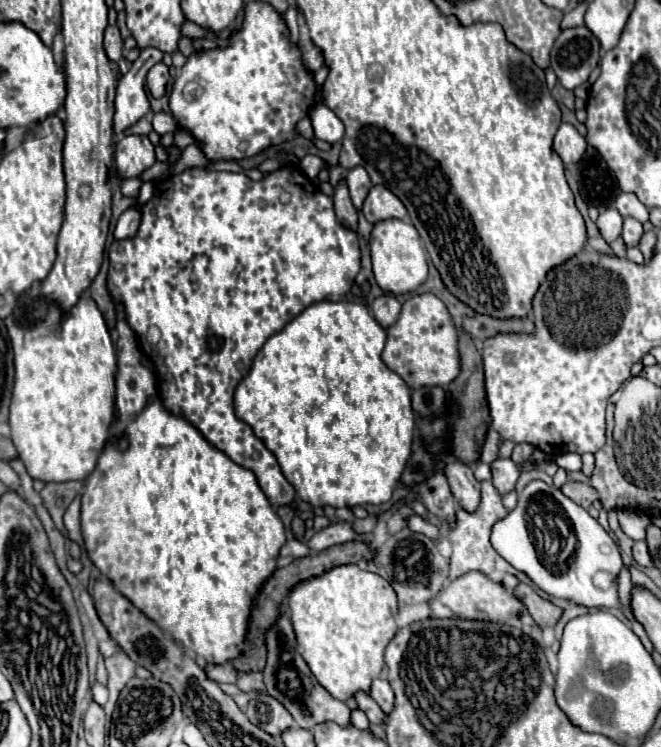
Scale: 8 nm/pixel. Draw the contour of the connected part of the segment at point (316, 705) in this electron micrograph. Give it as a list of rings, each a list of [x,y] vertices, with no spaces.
[[[282,611],[274,625],[266,631],[266,667],[262,669],[264,689],[268,695],[278,699],[294,717],[296,725],[302,729],[312,729],[322,721],[336,721],[338,725],[350,723],[350,709],[346,703],[334,699],[312,675],[302,655],[296,651],[296,637],[292,631],[292,623],[288,615]]]

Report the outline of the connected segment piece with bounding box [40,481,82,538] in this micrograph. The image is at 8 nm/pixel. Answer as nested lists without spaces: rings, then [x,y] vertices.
[[[66,481],[66,483],[46,483],[46,487],[42,489],[42,499],[44,505],[48,509],[48,513],[52,515],[56,527],[62,531],[62,535],[68,538],[68,531],[62,525],[62,513],[64,509],[72,503],[72,499],[76,497],[76,493],[80,491],[82,483],[80,481]]]

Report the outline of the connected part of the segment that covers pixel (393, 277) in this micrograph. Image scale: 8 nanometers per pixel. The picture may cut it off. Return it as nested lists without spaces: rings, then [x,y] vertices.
[[[384,219],[374,225],[370,233],[370,255],[372,255],[372,271],[376,277],[376,283],[386,293],[410,293],[416,287],[420,287],[428,277],[428,263],[426,263],[426,251],[422,247],[420,235],[414,225],[402,221],[402,219]]]

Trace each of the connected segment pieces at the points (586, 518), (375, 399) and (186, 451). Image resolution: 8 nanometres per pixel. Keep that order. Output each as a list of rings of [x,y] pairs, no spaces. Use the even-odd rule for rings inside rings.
[[[530,481],[520,493],[518,493],[518,503],[512,511],[508,511],[508,515],[504,519],[498,519],[494,525],[492,525],[492,533],[490,533],[490,543],[494,547],[494,551],[506,559],[514,569],[526,573],[532,583],[542,589],[544,593],[552,595],[552,597],[560,597],[560,599],[566,599],[566,601],[572,601],[572,603],[578,603],[578,605],[584,605],[584,607],[622,607],[620,605],[620,599],[618,599],[618,591],[616,591],[616,575],[620,573],[622,569],[622,557],[620,557],[620,551],[616,547],[616,543],[612,541],[612,537],[602,529],[602,525],[588,515],[586,509],[582,509],[580,505],[576,505],[572,499],[568,499],[560,489],[556,489],[554,485],[546,485],[544,481]]]
[[[312,303],[264,343],[248,375],[234,391],[236,417],[248,423],[254,435],[274,453],[296,495],[312,507],[380,505],[392,499],[392,491],[412,453],[414,413],[411,389],[380,359],[384,343],[384,327],[376,323],[362,303]]]
[[[156,395],[152,399],[152,403],[148,403],[118,437],[112,437],[104,445],[100,459],[96,463],[96,469],[88,475],[88,481],[86,481],[86,487],[81,496],[80,519],[84,547],[91,561],[94,561],[94,565],[100,569],[100,573],[104,573],[126,599],[132,601],[134,607],[138,607],[144,615],[148,615],[164,633],[168,633],[174,641],[178,641],[186,649],[194,651],[202,661],[208,661],[208,663],[226,663],[240,655],[240,651],[246,647],[250,603],[256,597],[260,585],[276,569],[278,551],[286,541],[286,531],[284,531],[282,519],[272,509],[268,497],[264,495],[264,491],[258,485],[256,475],[250,469],[236,465],[228,455],[224,455],[222,451],[212,447],[204,439],[204,435],[192,423],[188,423],[182,415],[168,413],[160,395]],[[120,437],[128,439],[126,449],[118,447]]]

